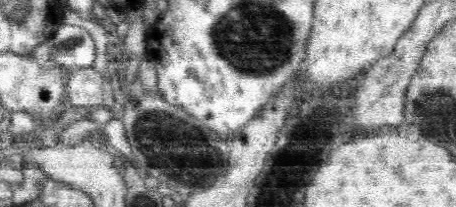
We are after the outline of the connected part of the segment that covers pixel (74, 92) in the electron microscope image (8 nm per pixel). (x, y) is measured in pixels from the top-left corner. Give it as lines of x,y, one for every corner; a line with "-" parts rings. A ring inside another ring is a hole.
91,67
85,71
78,72
70,80
69,97
76,107
94,109
100,107
104,98
104,80
100,72

